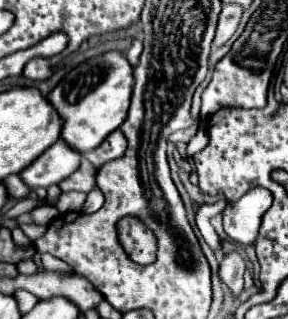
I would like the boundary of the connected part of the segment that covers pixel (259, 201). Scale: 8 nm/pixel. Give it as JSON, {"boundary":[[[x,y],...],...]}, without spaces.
{"boundary":[[[254,187],[238,201],[228,203],[222,211],[222,225],[226,235],[235,243],[253,245],[258,235],[260,219],[270,205],[272,195],[262,187]]]}

